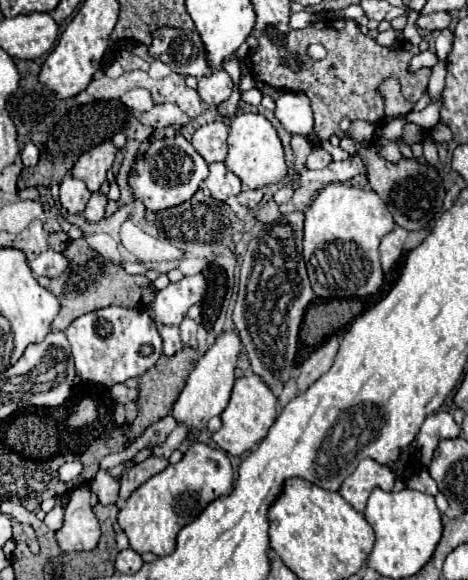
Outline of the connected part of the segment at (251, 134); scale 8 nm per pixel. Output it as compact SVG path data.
M249 112L249 114L239 114L231 122L231 132L229 132L229 154L225 160L225 166L237 174L247 188L263 188L269 184L277 184L285 180L287 176L287 164L285 164L285 150L281 144L281 138L275 130L275 126L261 114Z

